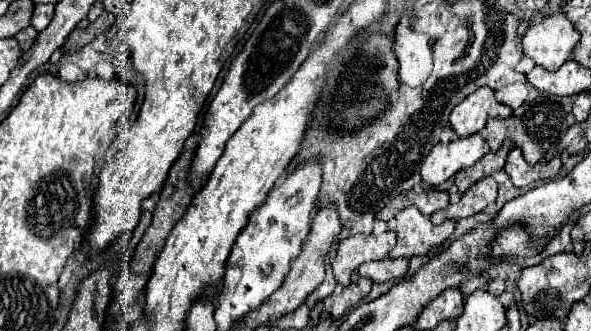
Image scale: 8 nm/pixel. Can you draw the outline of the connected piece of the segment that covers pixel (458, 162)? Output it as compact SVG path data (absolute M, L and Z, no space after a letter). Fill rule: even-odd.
M480 134L458 138L454 142L438 142L422 162L422 180L438 186L452 178L458 170L472 166L486 154L486 140Z

